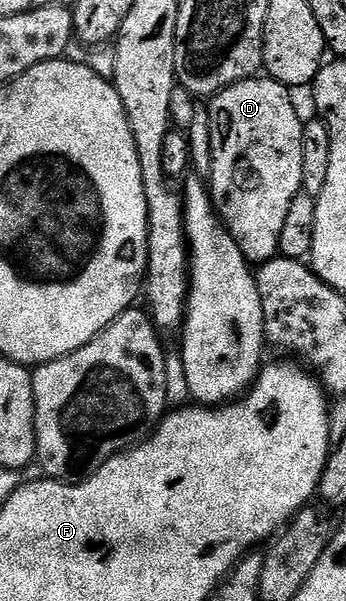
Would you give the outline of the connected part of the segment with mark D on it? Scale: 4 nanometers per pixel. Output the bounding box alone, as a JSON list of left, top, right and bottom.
[207,77,305,265]

